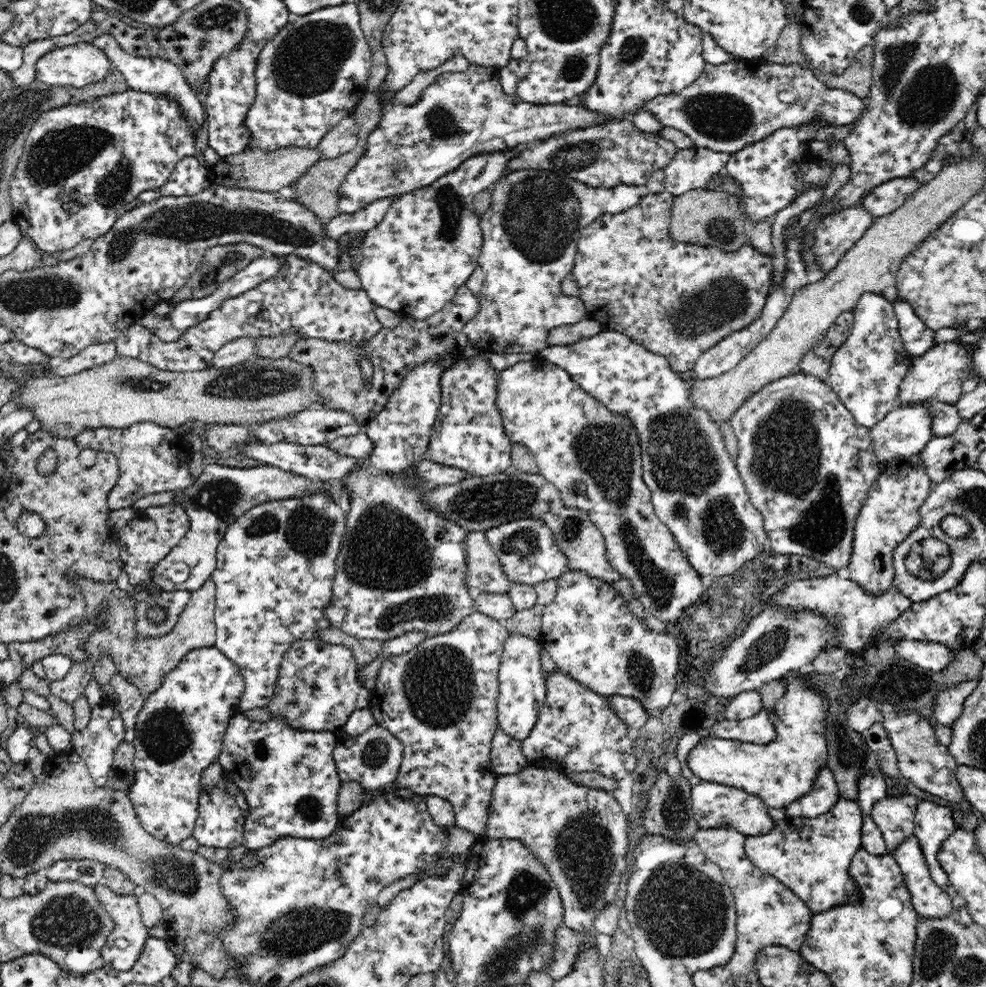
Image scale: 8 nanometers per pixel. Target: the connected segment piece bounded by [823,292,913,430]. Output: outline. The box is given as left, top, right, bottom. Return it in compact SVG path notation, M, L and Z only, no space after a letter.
M875 293L860 296L856 308L853 309L854 325L850 336L846 338L845 344L836 352L832 358L829 375L826 384L838 395L844 406L852 413L857 424L873 428L879 424L898 404L899 386L908 374L908 368L912 365L913 357L909 355L903 346L899 334L899 323L893 310L893 304L886 298Z

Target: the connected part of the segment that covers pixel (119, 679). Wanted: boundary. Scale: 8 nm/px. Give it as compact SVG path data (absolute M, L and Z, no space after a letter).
M120 673L114 674L111 678L111 685L117 694L115 707L122 715L124 724L130 730L136 726L136 718L140 710L146 704L146 695L138 691L138 687L128 682Z

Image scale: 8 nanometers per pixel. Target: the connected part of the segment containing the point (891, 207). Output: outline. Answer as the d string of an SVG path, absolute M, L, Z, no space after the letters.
M911 177L893 178L865 194L859 204L874 218L879 219L902 206L920 186L922 183Z

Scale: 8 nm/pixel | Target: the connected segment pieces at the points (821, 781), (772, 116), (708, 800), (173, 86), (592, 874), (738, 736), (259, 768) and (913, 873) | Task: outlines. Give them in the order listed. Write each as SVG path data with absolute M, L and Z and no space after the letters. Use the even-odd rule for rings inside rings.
M826 766L818 772L818 778L816 778L812 791L796 802L788 804L785 813L787 818L816 818L821 814L830 812L840 799L837 781L834 774Z
M739 57L717 65L706 63L700 78L686 89L655 96L641 108L653 114L664 127L685 132L696 147L728 154L764 140L780 128L798 128L812 120L832 126L853 124L864 109L864 99L846 90L827 87L812 69L798 63L768 63L762 57ZM794 92L798 96L790 102Z
M692 731L684 734L678 740L678 745L675 750L675 756L681 764L681 774L689 781L690 787L692 788L691 802L698 827L700 829L730 827L744 834L745 838L748 836L768 834L774 828L775 821L767 813L768 807L764 805L764 802L760 801L759 797L751 796L744 791L740 791L740 788L704 781L692 773L687 758L689 752L700 740L702 740L702 737L697 732Z
M102 35L92 40L92 43L100 49L100 51L106 53L108 59L112 61L112 67L116 71L120 71L130 89L136 92L151 92L152 94L163 94L163 96L169 96L172 100L175 100L183 112L187 122L191 124L193 134L202 130L204 126L204 106L202 101L198 99L197 94L193 92L191 86L186 83L186 78L182 74L182 71L169 60L158 58L156 56L134 56L128 54L117 42L112 35Z
M530 766L519 774L498 775L492 790L486 830L483 837L518 840L550 873L564 906L562 926L574 931L589 931L596 915L618 898L622 880L629 873L626 854L631 819L626 818L620 802L612 793L582 784L574 784L566 773Z
M768 709L759 710L753 717L732 720L722 716L713 724L712 730L721 739L730 739L755 745L770 744L776 740L772 713Z
M240 712L240 714L236 714L236 716L232 716L224 735L218 762L222 765L224 773L228 773L232 776L232 780L241 788L246 798L246 802L242 803L242 806L245 810L244 846L247 850L261 850L262 848L274 844L274 842L277 842L279 839L287 837L298 839L302 838L307 839L308 841L320 841L325 837L330 836L332 832L335 832L340 818L337 812L337 806L338 794L341 787L340 776L338 775L337 767L335 766L334 759L332 758L332 752L334 752L336 744L338 744L338 741L335 733L312 732L311 730L306 730L306 732L304 732L303 730L296 730L295 728L290 728L283 718L270 718L270 720L266 722L256 722L254 720L250 720L242 712Z
M916 837L906 838L889 856L896 859L903 872L913 908L919 917L943 919L952 912L952 900L932 880L922 848Z

